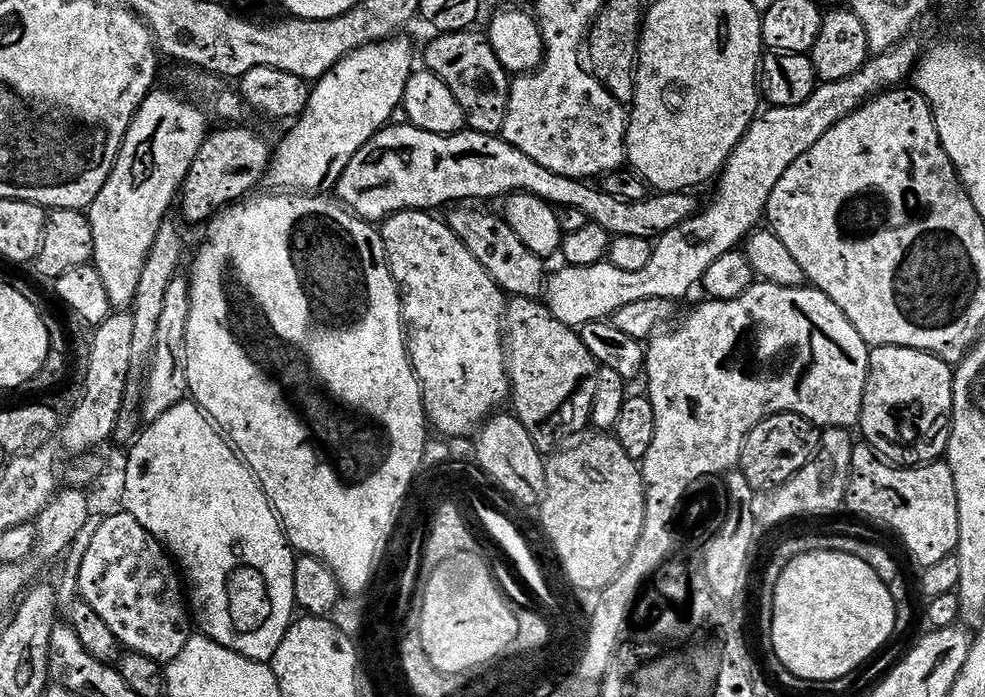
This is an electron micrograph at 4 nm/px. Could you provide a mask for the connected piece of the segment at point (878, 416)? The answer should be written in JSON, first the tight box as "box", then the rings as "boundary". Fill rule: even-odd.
{"box":[858,347,956,450],"boundary":[[[877,347],[870,356],[868,393],[864,395],[864,409],[858,425],[858,432],[865,436],[861,437],[876,450],[886,447],[888,440],[892,444],[920,444],[923,440],[934,439],[935,436],[943,437],[952,423],[956,385],[953,365],[948,364],[951,363],[935,352],[917,348]]]}

